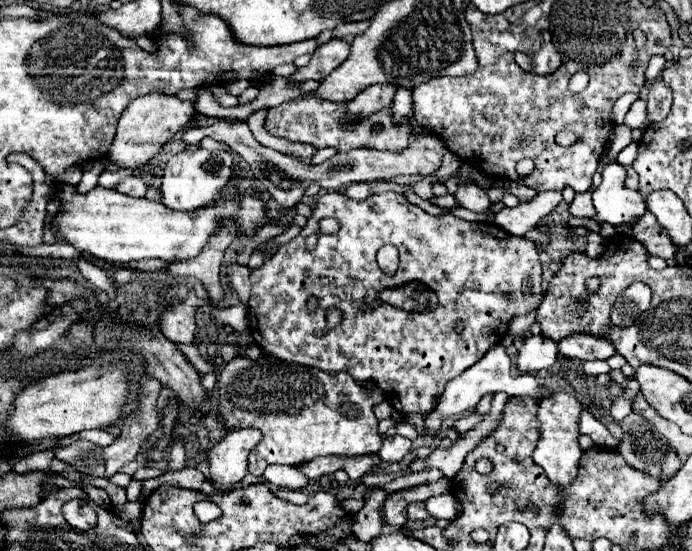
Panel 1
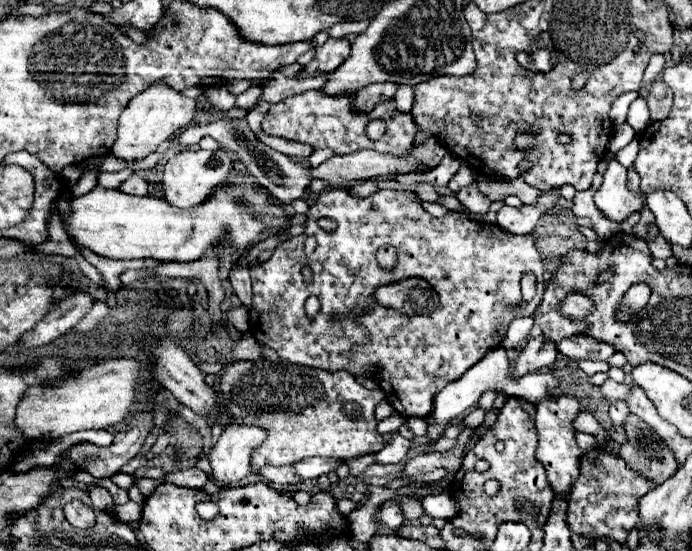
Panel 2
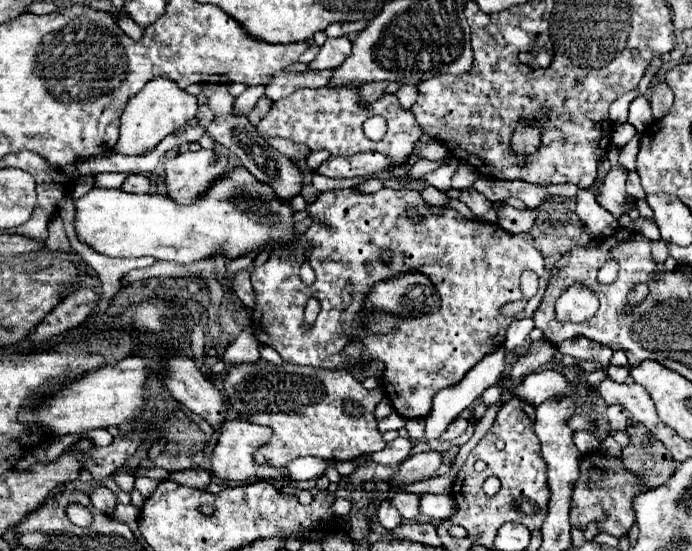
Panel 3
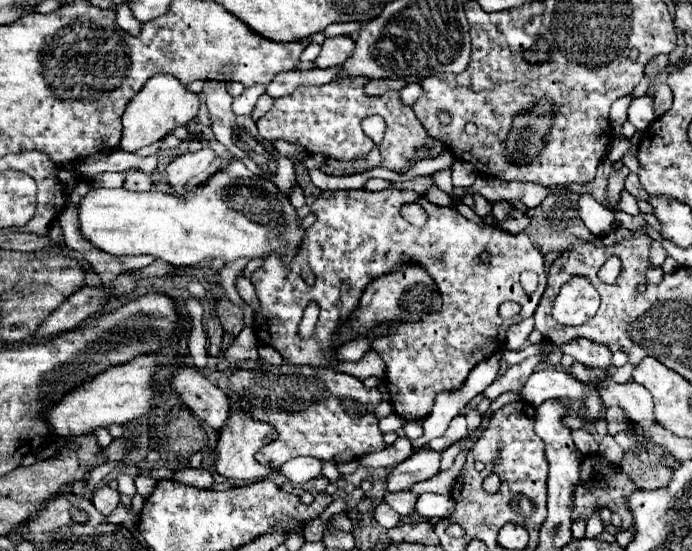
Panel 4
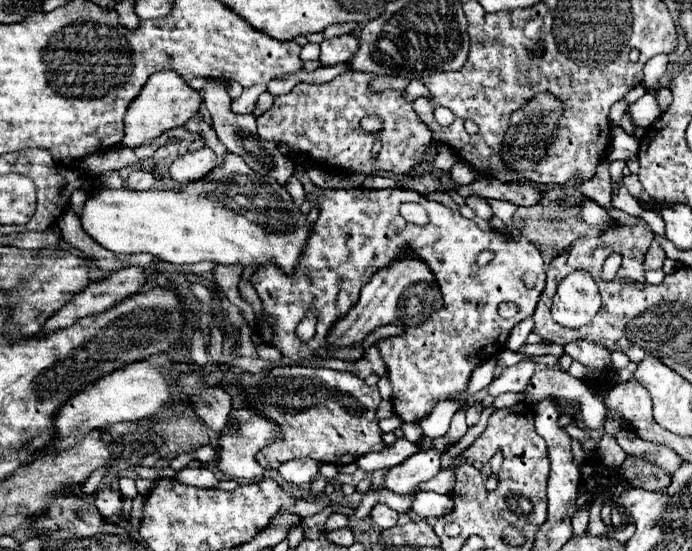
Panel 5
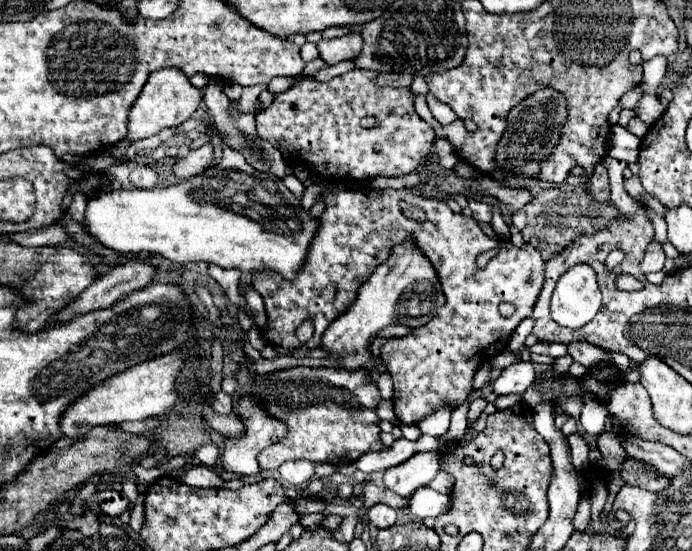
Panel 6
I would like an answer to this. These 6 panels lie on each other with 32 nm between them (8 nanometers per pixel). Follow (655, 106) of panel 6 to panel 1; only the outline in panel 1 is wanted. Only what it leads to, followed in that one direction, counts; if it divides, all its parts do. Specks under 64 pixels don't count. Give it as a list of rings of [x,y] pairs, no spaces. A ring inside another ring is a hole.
[[[638,98],[638,100],[630,106],[630,110],[628,110],[626,118],[624,118],[624,124],[630,126],[630,128],[640,128],[640,130],[644,130],[644,128],[646,128],[646,116],[648,116],[646,100]]]

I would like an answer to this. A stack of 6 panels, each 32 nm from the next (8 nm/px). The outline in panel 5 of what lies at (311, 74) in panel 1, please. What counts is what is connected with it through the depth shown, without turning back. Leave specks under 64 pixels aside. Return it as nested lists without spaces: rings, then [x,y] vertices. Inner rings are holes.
[[[354,34],[324,40],[320,44],[320,62],[324,66],[348,62],[356,54],[356,48],[360,48],[360,42],[358,42],[358,36],[354,36]]]

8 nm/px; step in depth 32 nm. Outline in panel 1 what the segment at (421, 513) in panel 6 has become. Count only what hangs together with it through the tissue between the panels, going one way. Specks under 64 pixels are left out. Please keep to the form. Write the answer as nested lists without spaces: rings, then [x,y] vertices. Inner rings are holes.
[[[444,494],[444,496],[434,496],[434,498],[428,498],[424,502],[428,514],[432,518],[446,518],[446,520],[452,520],[458,516],[460,508],[458,508],[458,500],[452,496],[452,494]]]

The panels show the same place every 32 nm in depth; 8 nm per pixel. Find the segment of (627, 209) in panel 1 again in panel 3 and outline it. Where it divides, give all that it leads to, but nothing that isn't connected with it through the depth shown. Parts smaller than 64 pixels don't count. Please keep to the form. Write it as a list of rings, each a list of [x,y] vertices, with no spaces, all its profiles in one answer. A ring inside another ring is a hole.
[[[612,162],[612,170],[604,178],[602,194],[596,198],[600,206],[604,206],[608,212],[612,212],[616,218],[624,214],[624,202],[626,202],[626,170],[620,166],[620,162]]]

